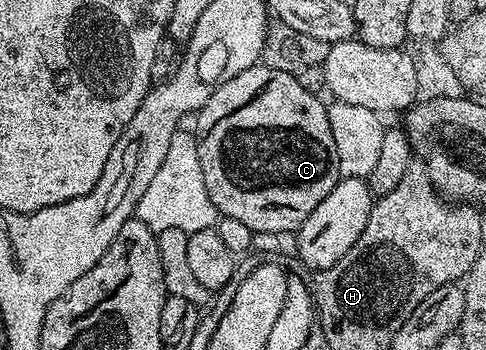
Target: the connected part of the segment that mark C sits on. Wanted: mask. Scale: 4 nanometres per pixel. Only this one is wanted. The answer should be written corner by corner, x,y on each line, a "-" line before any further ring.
257,65
238,73
238,77
230,77
230,81
222,84
215,93
206,101
206,105
201,107
195,116
196,127
194,134
198,145
198,161
202,165
202,181
206,181
206,193
210,193
210,201
214,201
217,212
228,219
233,219
236,223
241,223
244,227
249,227
249,232
261,231
262,233
274,233
283,236
284,231
295,233
300,226
318,209
318,204
322,202
322,197
334,189
334,185
340,182
340,166
338,165
338,153
334,149
334,133
330,133
330,121
328,120
328,108
325,100
320,95
306,93
302,85
298,85
295,75
282,73
282,69
270,69
263,65

